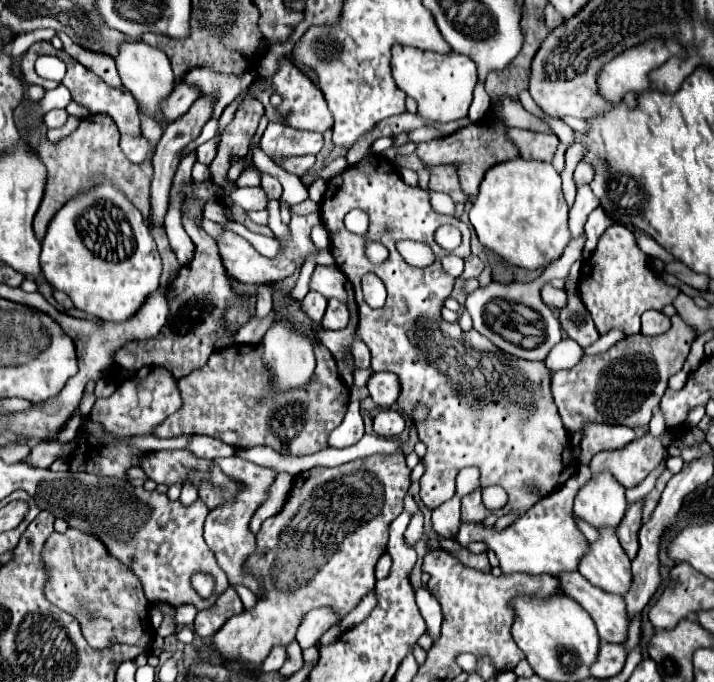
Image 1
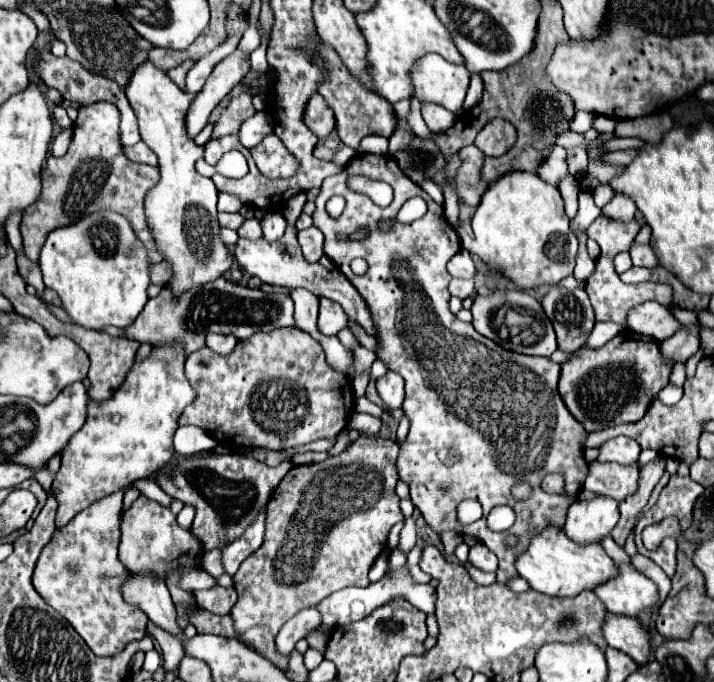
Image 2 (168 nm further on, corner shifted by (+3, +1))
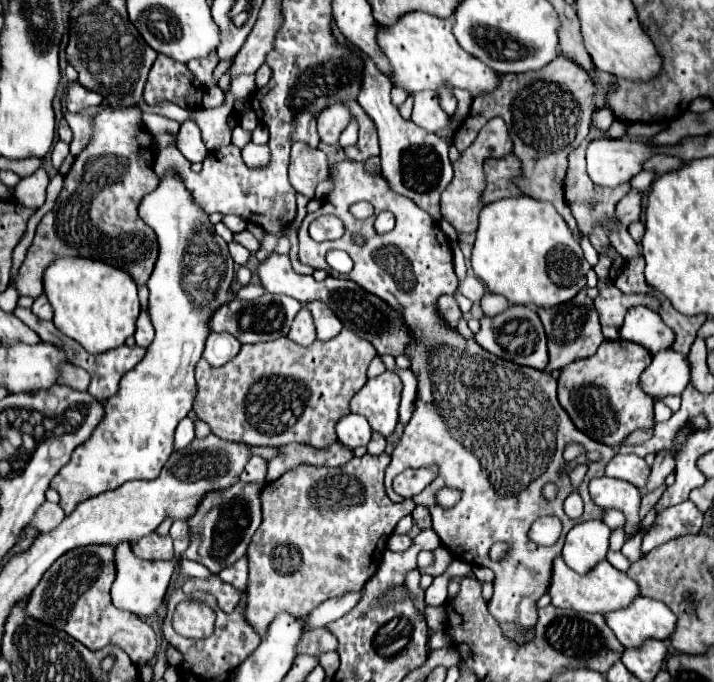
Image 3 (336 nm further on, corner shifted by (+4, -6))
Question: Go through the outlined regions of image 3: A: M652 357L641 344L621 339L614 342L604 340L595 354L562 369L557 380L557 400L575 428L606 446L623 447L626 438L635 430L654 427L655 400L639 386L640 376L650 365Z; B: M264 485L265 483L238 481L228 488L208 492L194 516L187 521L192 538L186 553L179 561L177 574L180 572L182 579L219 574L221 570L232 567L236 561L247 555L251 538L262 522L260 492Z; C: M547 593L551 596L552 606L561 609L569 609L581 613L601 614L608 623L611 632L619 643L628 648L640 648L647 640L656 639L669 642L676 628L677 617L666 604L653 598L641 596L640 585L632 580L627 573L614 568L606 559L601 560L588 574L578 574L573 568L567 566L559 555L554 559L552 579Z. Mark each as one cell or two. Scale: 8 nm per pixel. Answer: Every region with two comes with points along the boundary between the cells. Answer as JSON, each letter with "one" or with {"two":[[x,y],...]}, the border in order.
{"A":"one","B":{"two":[[183,557],[198,561],[211,573]]},"C":{"two":[[640,596],[637,596],[626,607],[606,612],[603,615]]}}

